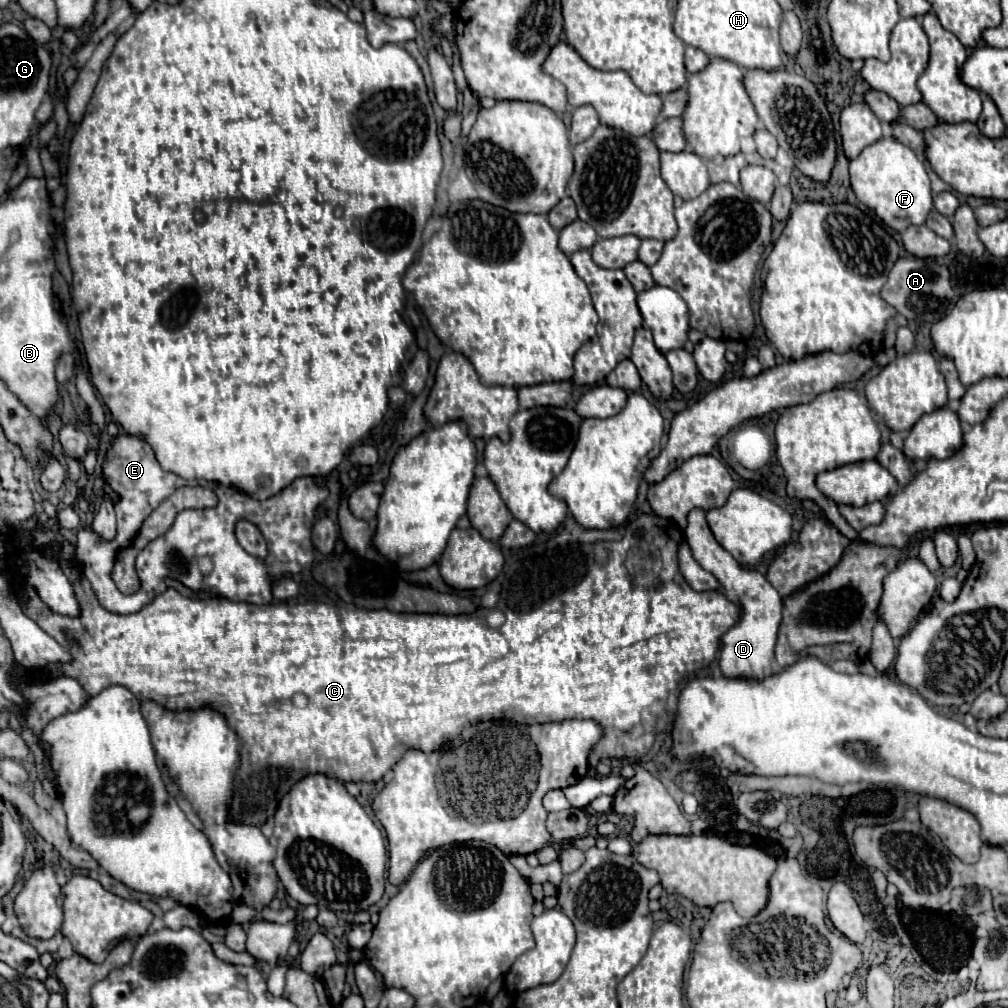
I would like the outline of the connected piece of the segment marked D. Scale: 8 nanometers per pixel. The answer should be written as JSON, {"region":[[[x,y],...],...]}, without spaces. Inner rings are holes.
{"region":[[[694,508],[688,514],[686,542],[688,542],[694,558],[698,560],[698,564],[716,576],[726,598],[730,602],[734,602],[742,612],[738,624],[732,626],[720,638],[720,670],[724,676],[732,676],[732,678],[738,678],[738,676],[758,678],[758,680],[766,678],[772,674],[774,644],[776,644],[778,626],[782,620],[782,598],[760,572],[742,570],[738,566],[738,562],[732,558],[732,554],[716,542],[704,516],[706,516],[706,512],[702,508]]]}

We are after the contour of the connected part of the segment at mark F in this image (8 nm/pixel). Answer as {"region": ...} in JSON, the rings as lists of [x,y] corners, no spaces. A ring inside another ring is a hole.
{"region":[[[880,138],[860,152],[858,158],[850,162],[850,184],[856,198],[872,208],[890,228],[904,232],[908,226],[924,224],[928,212],[932,210],[930,178],[924,164],[916,154],[898,142],[896,138]]]}

